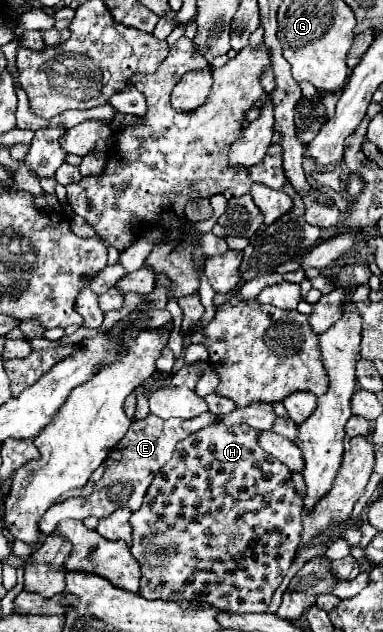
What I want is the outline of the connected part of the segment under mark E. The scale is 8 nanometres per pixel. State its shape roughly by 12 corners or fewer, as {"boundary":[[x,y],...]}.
{"boundary":[[134,420],[86,498],[54,504],[40,520],[50,534],[62,520],[106,518],[142,498],[178,440],[214,424]]}

